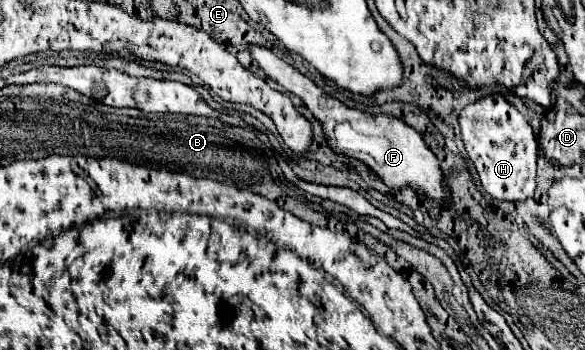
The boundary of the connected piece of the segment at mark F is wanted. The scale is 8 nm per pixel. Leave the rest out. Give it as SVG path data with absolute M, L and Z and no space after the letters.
M250 44L248 48L252 54L252 60L266 72L266 76L276 80L288 92L296 94L306 104L306 108L324 124L328 144L334 152L346 154L350 158L364 162L392 188L412 186L420 194L426 194L428 198L448 200L448 188L444 184L444 176L438 166L438 160L430 152L430 148L424 144L422 136L416 130L412 130L412 126L408 126L406 122L402 122L400 118L390 116L390 114L374 116L374 114L368 114L368 112L362 112L356 108L348 108L334 96L322 92L312 80L308 80L296 68L292 68L284 60L276 58L268 48L256 46L256 44Z

